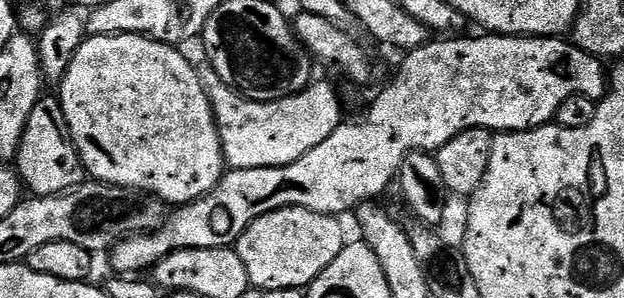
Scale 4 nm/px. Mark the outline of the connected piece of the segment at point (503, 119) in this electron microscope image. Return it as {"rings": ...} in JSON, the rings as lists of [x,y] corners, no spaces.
{"rings":[[[481,33],[478,39],[461,39],[465,37],[441,37],[436,41],[424,43],[422,47],[415,48],[414,51],[408,52],[404,56],[405,59],[401,63],[401,68],[397,71],[397,76],[394,77],[393,83],[389,83],[377,95],[377,100],[369,107],[369,112],[366,113],[365,119],[361,119],[358,123],[349,123],[342,121],[335,129],[335,133],[331,133],[331,137],[327,137],[327,141],[323,141],[319,145],[315,145],[315,149],[311,149],[311,153],[303,153],[303,157],[299,157],[299,161],[295,161],[291,165],[283,165],[282,167],[264,167],[263,169],[239,169],[238,171],[229,169],[221,176],[221,179],[215,185],[215,189],[211,189],[211,193],[207,193],[201,199],[196,199],[190,203],[178,206],[177,211],[166,218],[165,223],[158,231],[148,231],[146,235],[133,235],[129,239],[125,239],[122,243],[116,243],[111,248],[111,256],[113,255],[114,272],[120,273],[125,277],[133,277],[138,273],[148,272],[159,261],[163,261],[163,257],[167,257],[172,251],[182,251],[183,249],[219,249],[220,247],[233,247],[239,241],[239,237],[252,223],[259,217],[263,217],[267,213],[275,213],[284,207],[302,207],[303,209],[311,209],[315,213],[323,213],[324,215],[344,216],[344,211],[349,213],[356,212],[357,208],[362,207],[370,201],[380,200],[380,195],[388,189],[389,186],[394,186],[395,180],[398,178],[403,161],[412,151],[428,151],[435,153],[443,145],[447,145],[447,141],[451,141],[455,137],[459,137],[459,133],[463,133],[467,129],[487,129],[494,133],[504,133],[507,131],[530,131],[533,127],[544,127],[552,124],[557,118],[557,110],[563,106],[567,100],[576,95],[582,95],[588,99],[599,101],[605,96],[607,90],[607,67],[602,60],[596,59],[594,55],[587,54],[583,49],[579,49],[571,41],[566,41],[561,37],[522,37],[519,35],[495,35],[492,33]]]}

